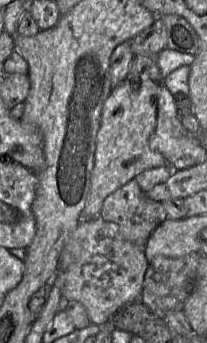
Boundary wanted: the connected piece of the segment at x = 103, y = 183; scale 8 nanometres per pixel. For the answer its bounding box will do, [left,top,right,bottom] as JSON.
[82,79,169,220]

